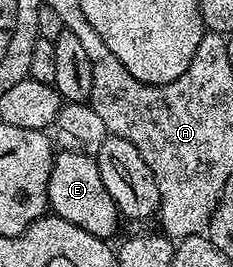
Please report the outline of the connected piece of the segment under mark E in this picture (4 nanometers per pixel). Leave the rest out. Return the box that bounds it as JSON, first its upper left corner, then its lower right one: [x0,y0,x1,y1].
[47,150,121,240]

